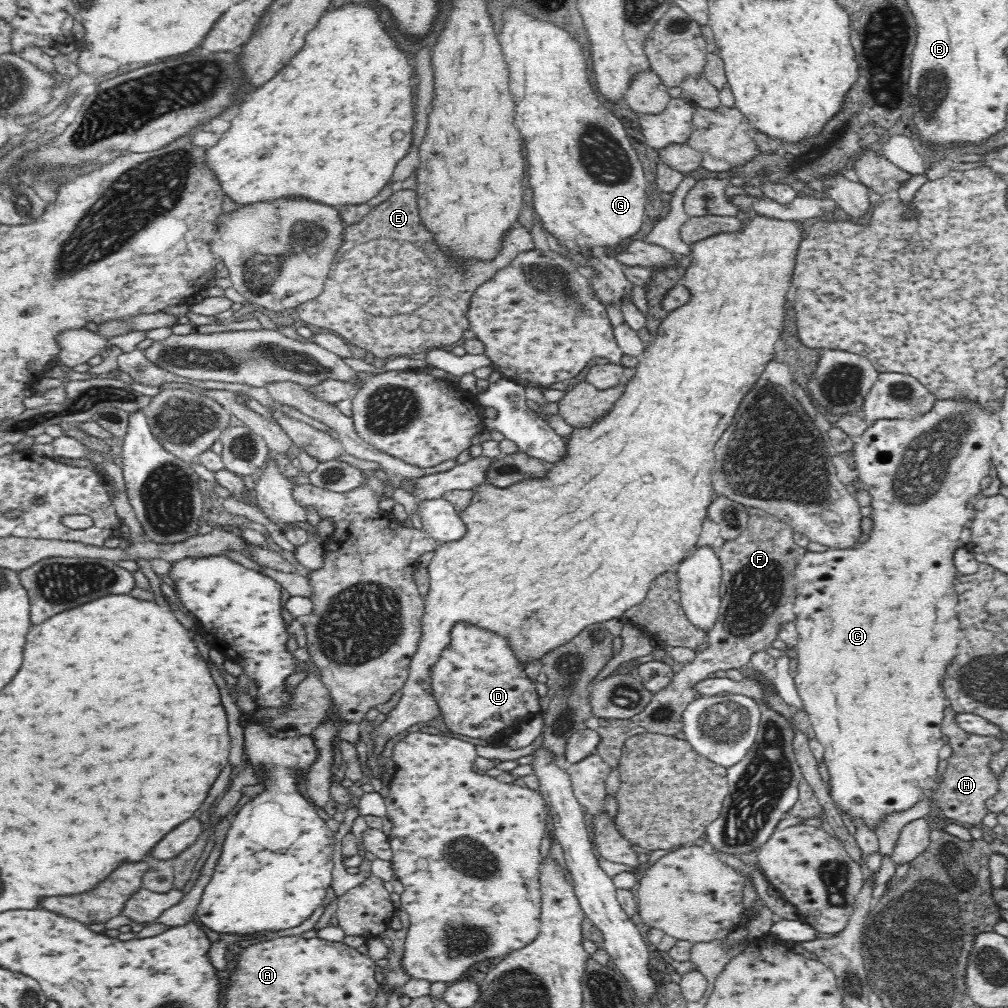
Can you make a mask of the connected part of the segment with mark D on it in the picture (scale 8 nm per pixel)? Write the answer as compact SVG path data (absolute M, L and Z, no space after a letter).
M458 622L451 630L450 644L444 648L444 654L440 652L440 658L430 670L430 689L440 711L438 715L442 717L446 728L455 734L485 740L489 744L509 738L519 724L541 712L541 696L536 689L538 681L527 675L524 664L518 660L512 647L508 646L505 636L502 638L491 630L482 630L464 622Z

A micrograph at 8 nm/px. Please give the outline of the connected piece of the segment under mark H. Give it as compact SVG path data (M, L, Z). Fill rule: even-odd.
M951 707L944 708L944 720L940 727L942 735L948 736L951 754L947 758L947 766L942 780L934 786L934 790L928 793L934 801L935 810L942 812L944 816L957 822L962 822L963 826L972 826L981 823L989 810L984 802L996 794L998 781L989 766L990 758L994 752L999 751L1002 746L1000 740L994 736L980 736L980 734L970 734L962 730L955 722L955 710Z

